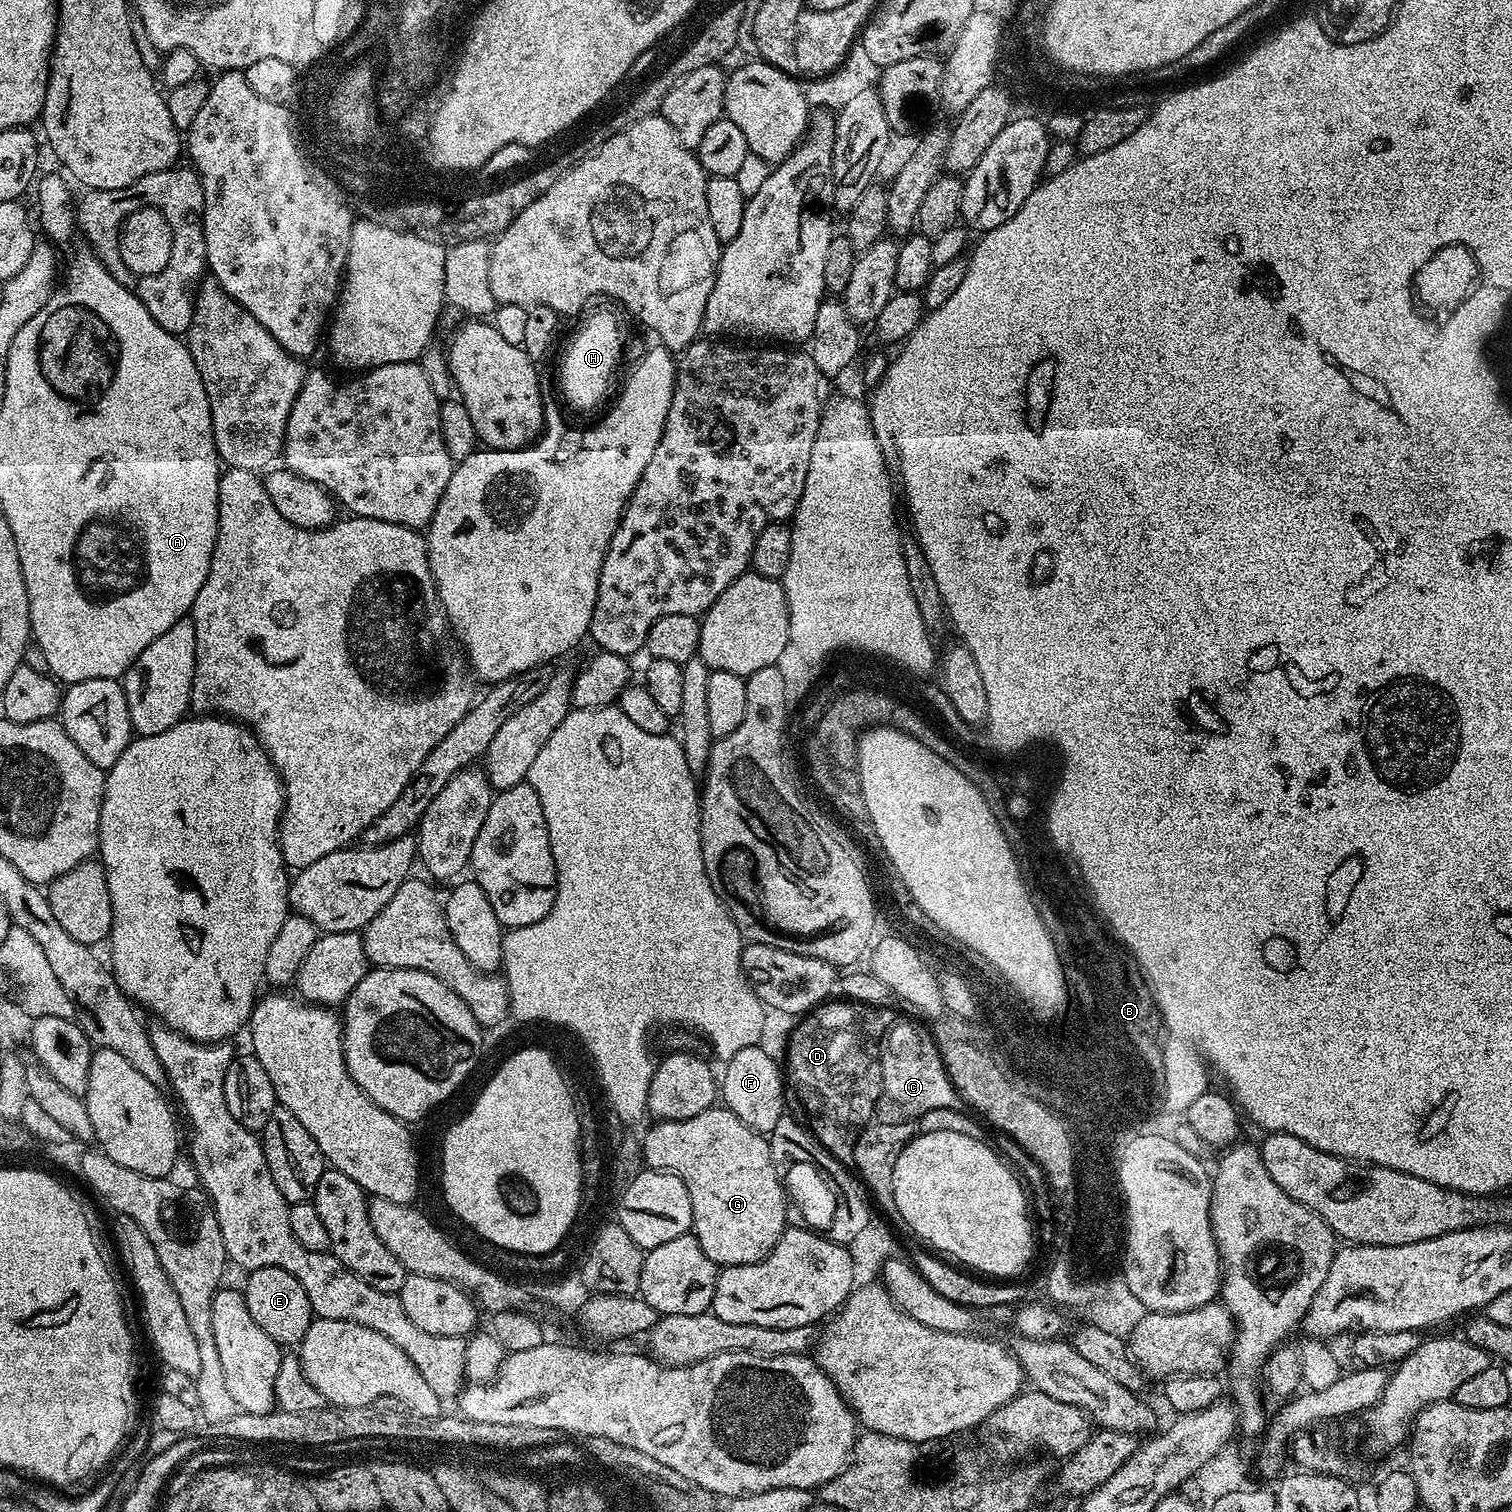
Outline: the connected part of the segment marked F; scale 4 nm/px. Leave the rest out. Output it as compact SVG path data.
M757 1046L754 1048L747 1048L746 1050L738 1050L738 1054L734 1054L723 1065L724 1076L722 1072L722 1079L718 1084L718 1092L722 1097L723 1107L729 1112L733 1112L737 1120L742 1121L746 1128L751 1128L756 1134L771 1134L774 1126L778 1126L778 1118L786 1115L786 1108L784 1108L784 1088L786 1092L786 1076L780 1068L776 1065L776 1060L770 1053L764 1049L764 1046Z

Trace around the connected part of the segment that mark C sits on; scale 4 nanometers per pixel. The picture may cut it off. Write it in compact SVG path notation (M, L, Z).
M899 1019L888 1029L880 1045L881 1096L876 1103L875 1121L882 1125L911 1123L928 1113L965 1107L945 1069L933 1033L916 1022Z

